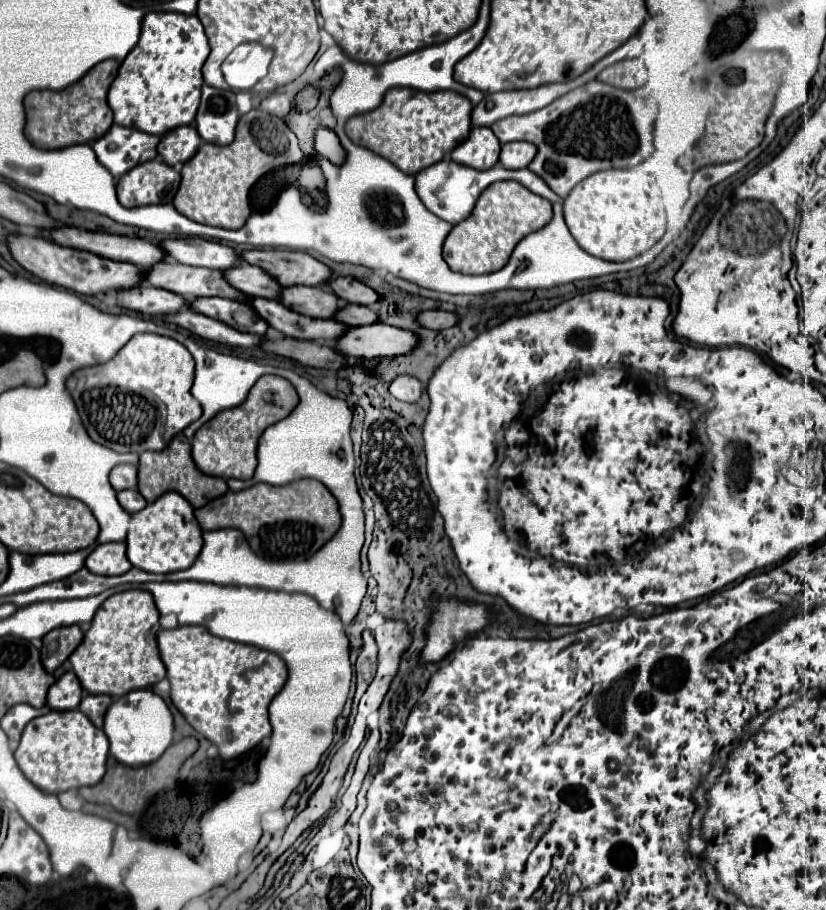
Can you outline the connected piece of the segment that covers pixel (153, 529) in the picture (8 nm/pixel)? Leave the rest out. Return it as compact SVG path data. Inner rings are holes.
M165 492L155 502L147 504L143 510L131 514L125 542L127 542L129 562L139 570L157 572L157 574L189 568L203 546L201 528L193 516L193 508L177 492Z

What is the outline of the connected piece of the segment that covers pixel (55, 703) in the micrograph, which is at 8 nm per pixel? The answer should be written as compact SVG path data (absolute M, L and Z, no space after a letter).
M65 672L47 694L47 704L51 710L75 710L83 698L83 688L75 672Z

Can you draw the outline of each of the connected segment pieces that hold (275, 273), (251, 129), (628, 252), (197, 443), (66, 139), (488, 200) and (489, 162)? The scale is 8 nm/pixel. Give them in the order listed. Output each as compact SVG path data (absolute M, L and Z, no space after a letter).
M249 250L241 252L249 264L263 268L281 286L327 286L333 272L307 252L293 250Z
M259 108L251 110L239 118L235 140L229 146L215 146L205 142L197 154L185 162L173 204L177 212L189 216L189 220L237 230L251 214L249 188L269 170L297 164L301 158L303 152L297 146L297 136L285 126L281 118L271 116Z
M639 166L631 170L603 170L595 172L583 182L579 182L563 202L563 216L569 232L575 236L575 242L589 252L591 256L609 260L609 262L625 262L631 260L645 250L649 250L659 238L665 234L665 208L661 190L655 178L643 172Z
M261 376L241 406L219 412L195 432L193 460L197 468L209 476L219 476L219 478L239 478L239 480L253 478L257 466L255 450L259 436L267 426L289 416L289 412L297 406L297 402L299 402L297 392L289 380L281 376Z
M103 60L95 68L91 68L79 82L71 84L65 90L53 92L53 90L33 90L25 98L25 134L37 148L65 148L71 144L87 144L97 138L101 138L111 124L89 124L87 120L109 120L111 122L111 108L107 106L107 90L111 86L111 80L117 76L119 62L117 60Z
M495 182L477 200L471 216L465 222L453 226L443 244L443 258L451 270L461 274L489 274L501 270L501 266L511 258L517 242L551 220L551 204L529 192L517 182Z
M473 128L469 138L451 152L451 160L475 170L487 170L499 162L499 152L501 144L491 128Z

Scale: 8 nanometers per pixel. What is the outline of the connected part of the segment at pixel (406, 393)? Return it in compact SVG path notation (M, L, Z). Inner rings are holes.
M397 376L391 386L389 386L389 392L401 400L401 402L417 402L421 398L421 392L423 392L423 386L417 378L413 376Z

